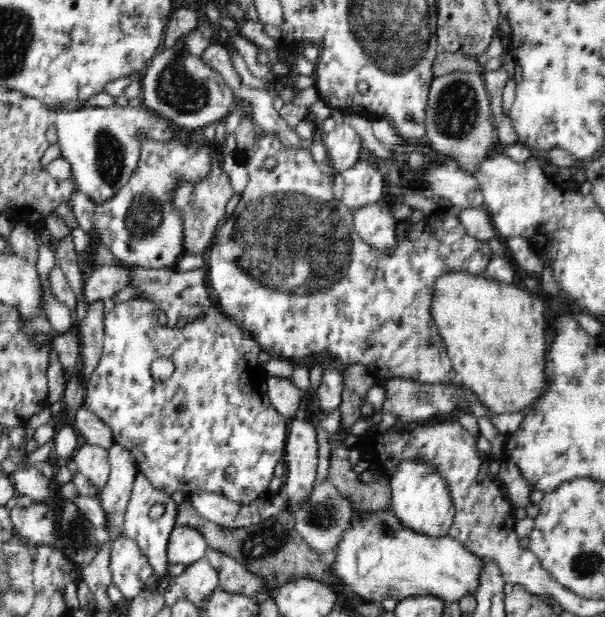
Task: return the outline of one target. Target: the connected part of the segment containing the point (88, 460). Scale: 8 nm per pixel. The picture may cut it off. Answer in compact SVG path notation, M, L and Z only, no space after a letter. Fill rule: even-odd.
M85 443L74 453L75 456L72 458L76 462L78 472L86 476L87 480L100 491L107 484L106 480L110 474L106 449Z

